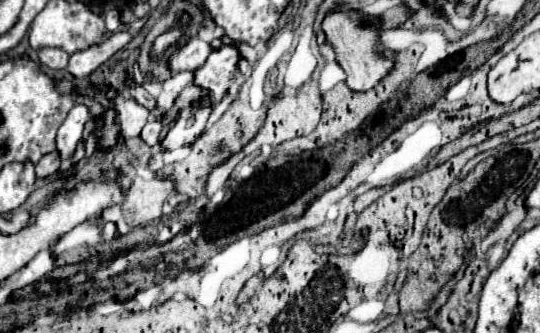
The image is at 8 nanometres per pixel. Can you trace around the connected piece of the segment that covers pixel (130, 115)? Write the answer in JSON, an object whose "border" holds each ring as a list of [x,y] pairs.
{"border":[[[106,88],[104,90],[106,98],[114,104],[114,108],[118,110],[118,120],[120,120],[120,128],[122,128],[122,136],[128,138],[136,138],[140,136],[140,130],[144,128],[146,120],[148,120],[148,110],[140,104],[136,104],[134,100],[124,98],[122,94],[118,94],[114,88]]]}

